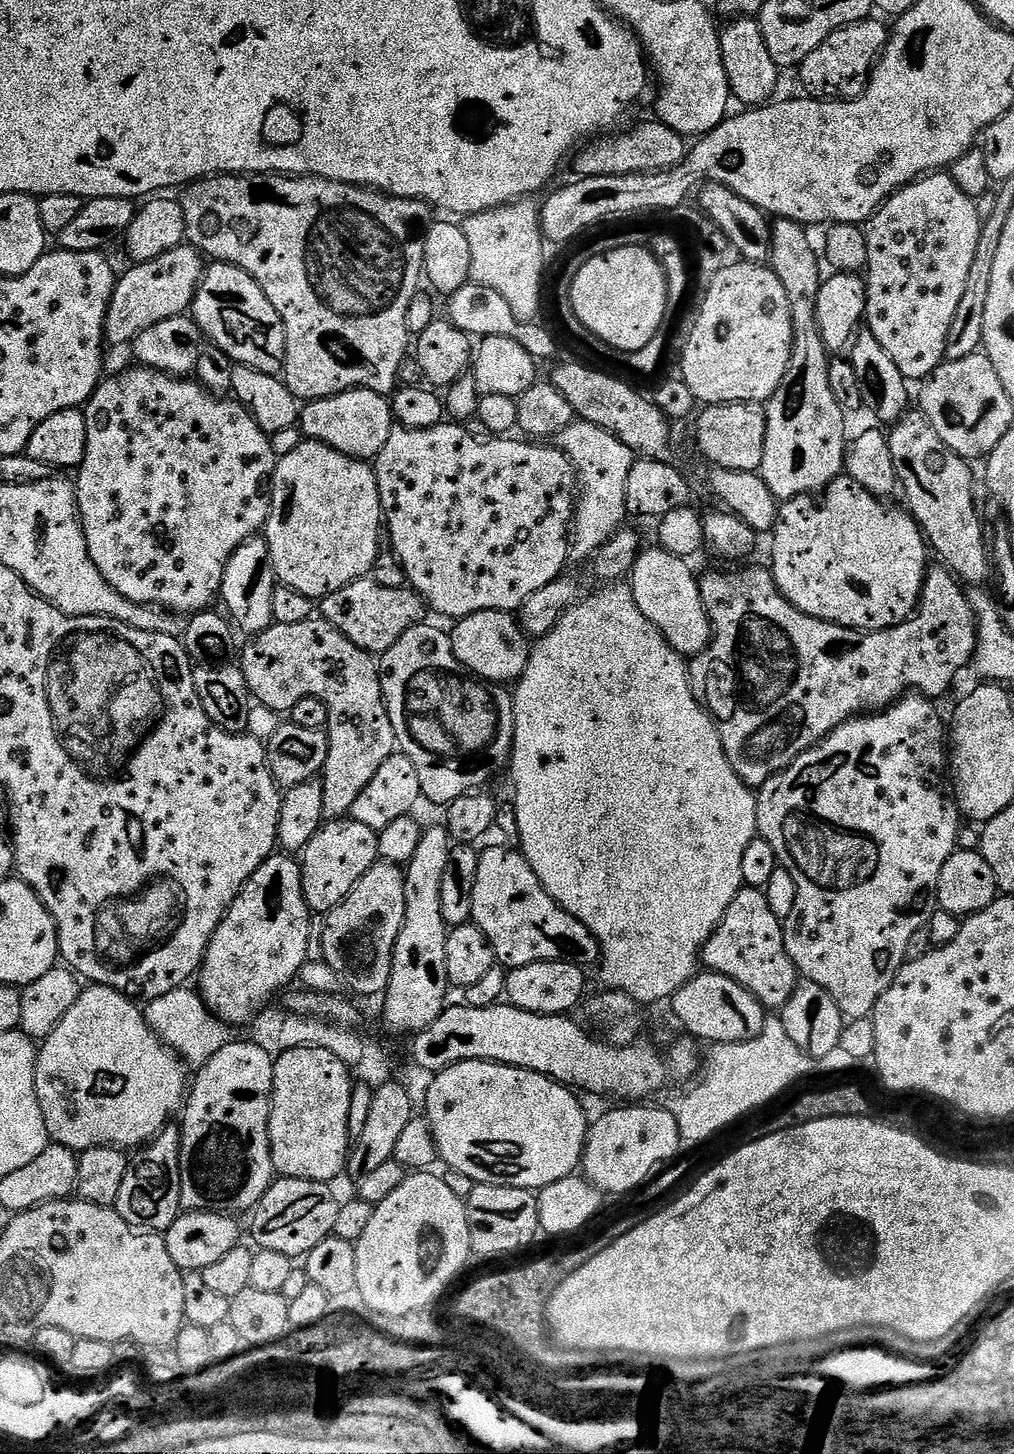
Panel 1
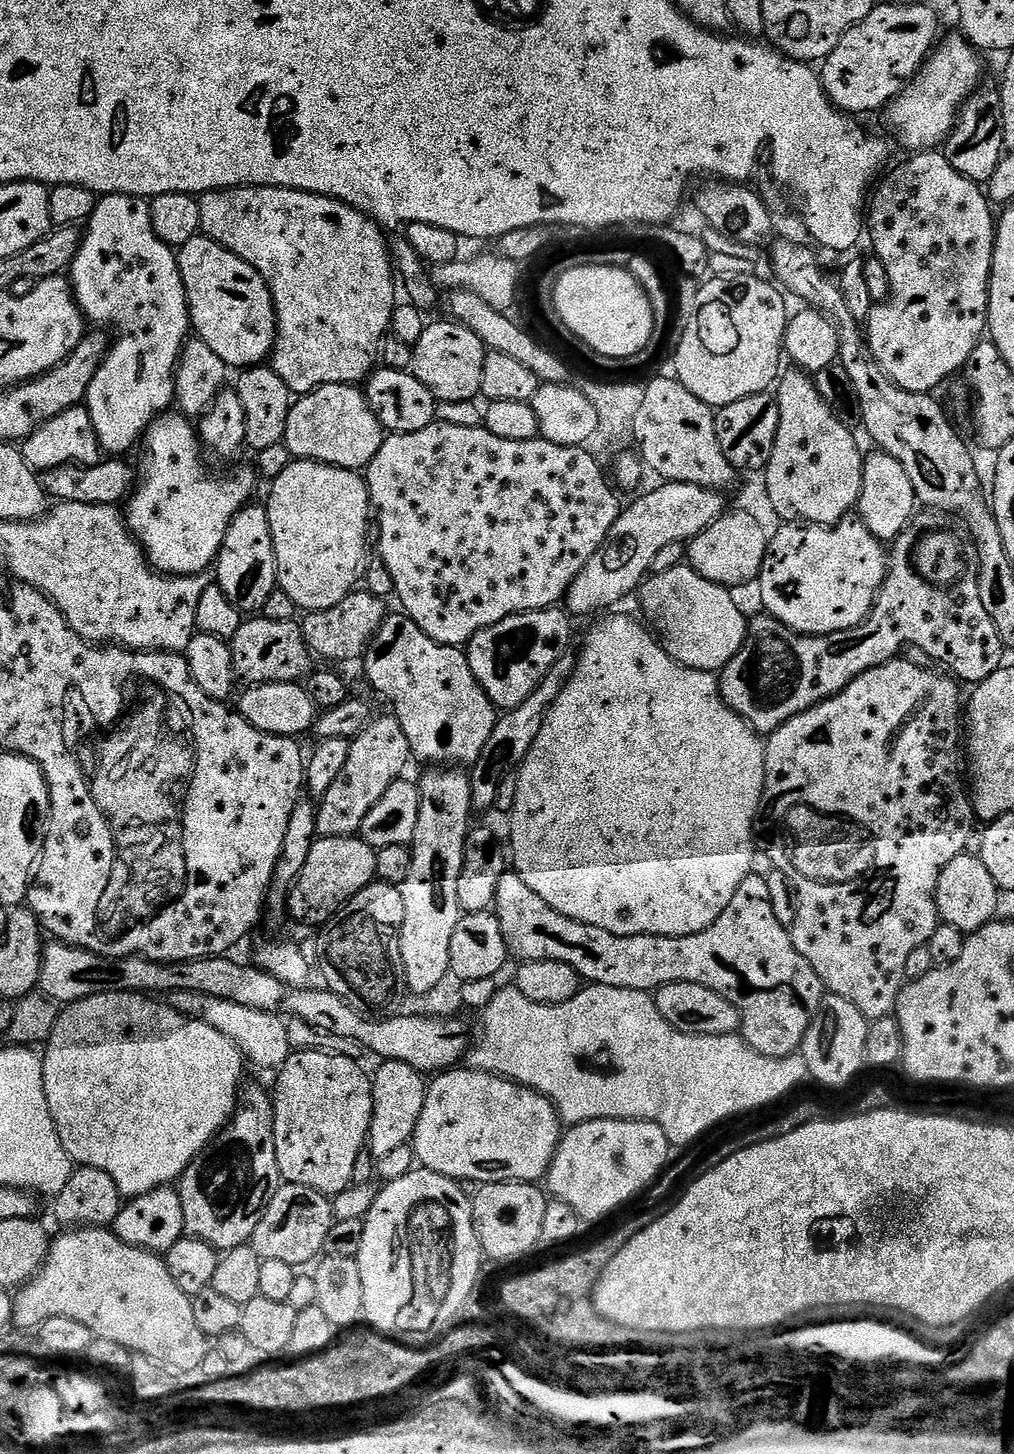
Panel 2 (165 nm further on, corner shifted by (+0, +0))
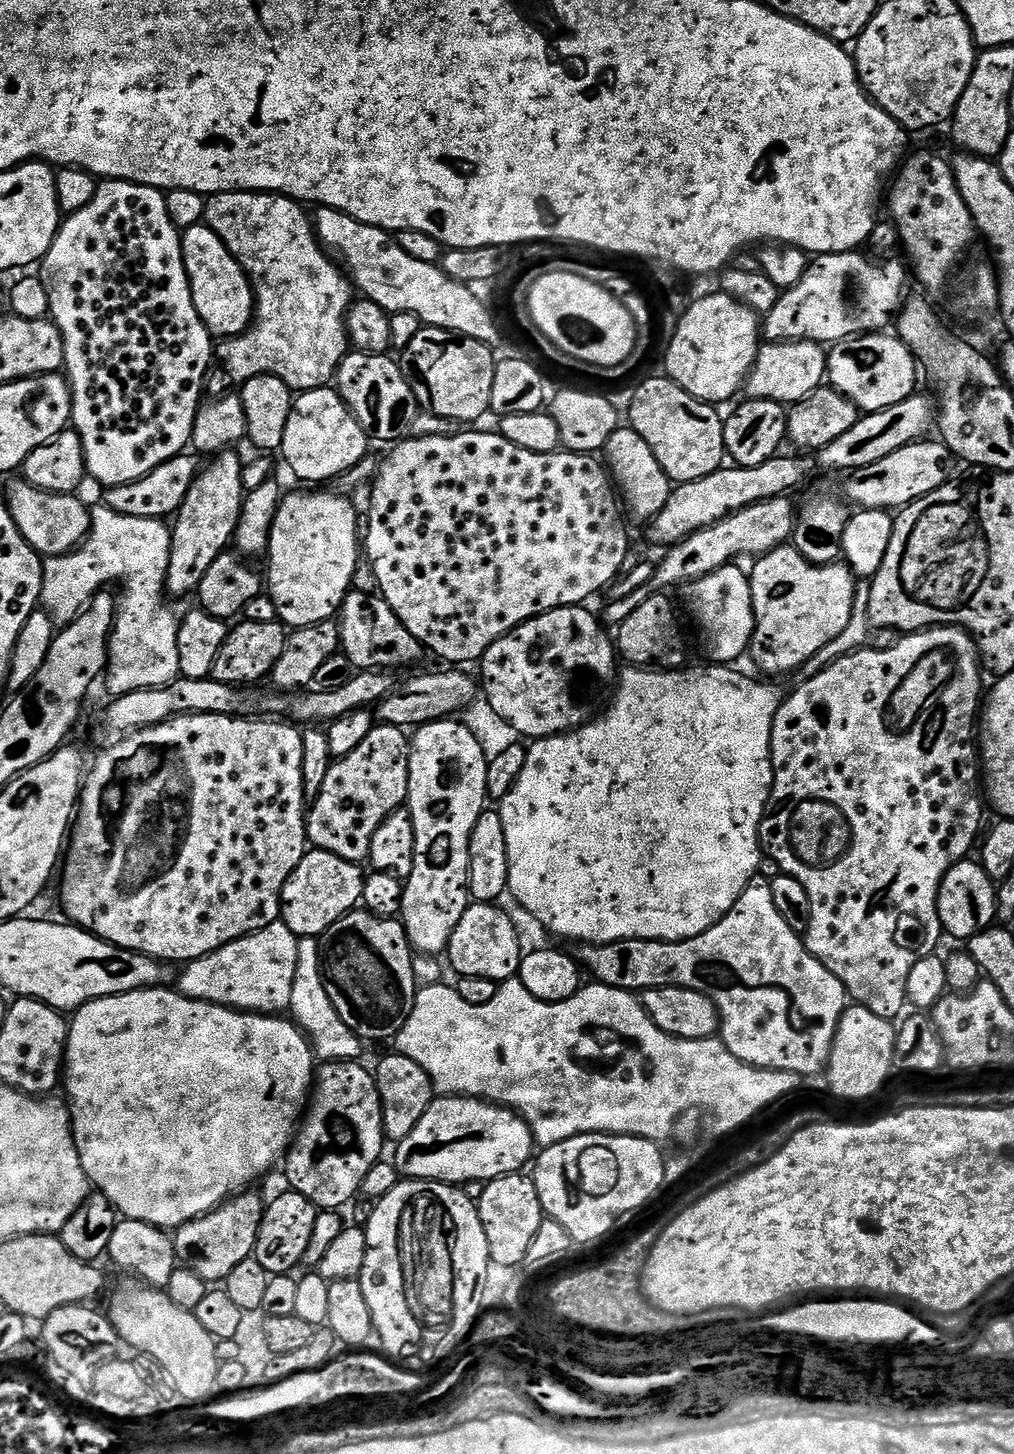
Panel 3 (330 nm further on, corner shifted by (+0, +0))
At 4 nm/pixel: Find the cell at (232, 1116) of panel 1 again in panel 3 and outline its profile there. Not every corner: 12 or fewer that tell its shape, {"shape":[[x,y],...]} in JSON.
{"shape":[[245,1190],[174,1232],[177,1261],[227,1280],[255,1253],[265,1197]]}

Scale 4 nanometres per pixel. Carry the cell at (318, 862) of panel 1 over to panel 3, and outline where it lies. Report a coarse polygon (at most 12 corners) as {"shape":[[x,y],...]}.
{"shape":[[309,850],[280,920],[320,938],[363,901],[365,869]]}

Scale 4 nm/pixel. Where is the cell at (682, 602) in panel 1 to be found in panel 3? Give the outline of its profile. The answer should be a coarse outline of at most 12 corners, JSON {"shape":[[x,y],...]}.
{"shape":[[739,563],[683,589],[709,661],[752,647],[752,581]]}

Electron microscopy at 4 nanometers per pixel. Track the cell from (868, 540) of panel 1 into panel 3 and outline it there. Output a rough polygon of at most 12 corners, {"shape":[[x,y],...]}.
{"shape":[[794,546],[750,568],[750,657],[792,672],[852,624],[857,577]]}

